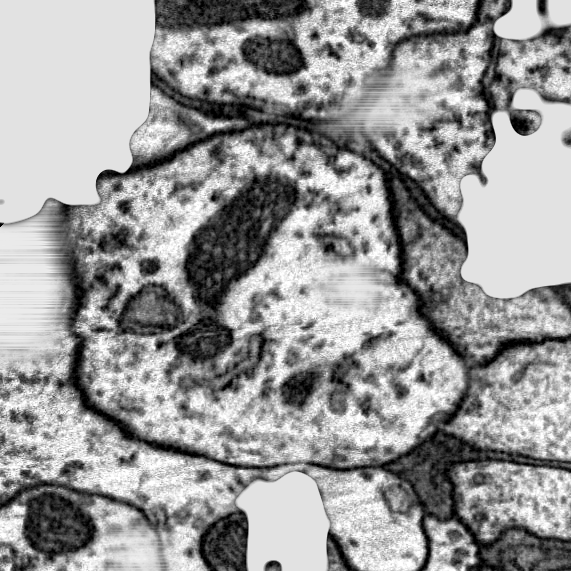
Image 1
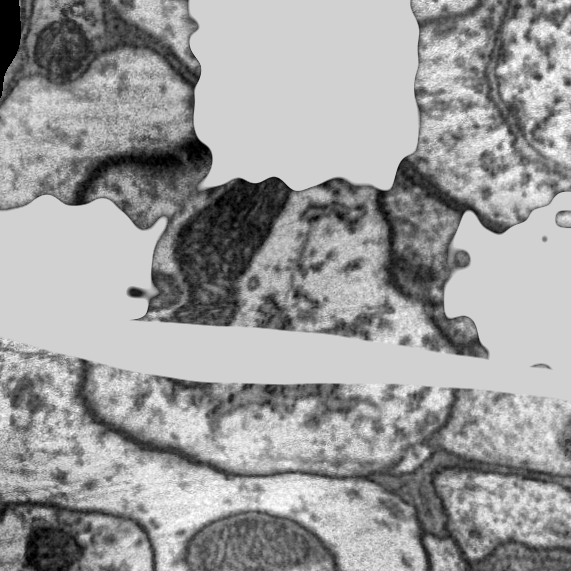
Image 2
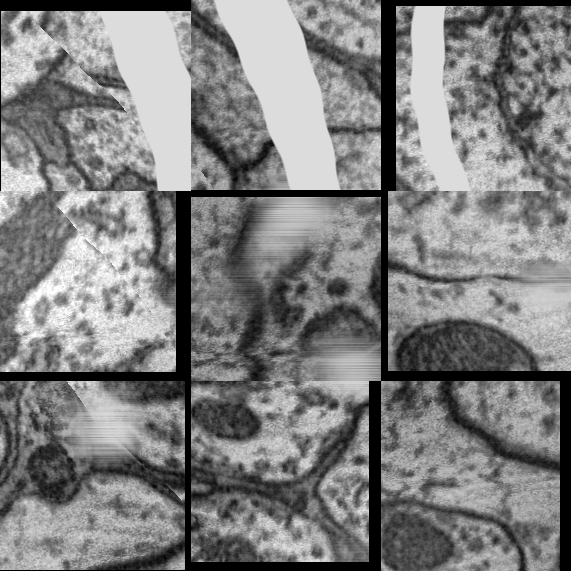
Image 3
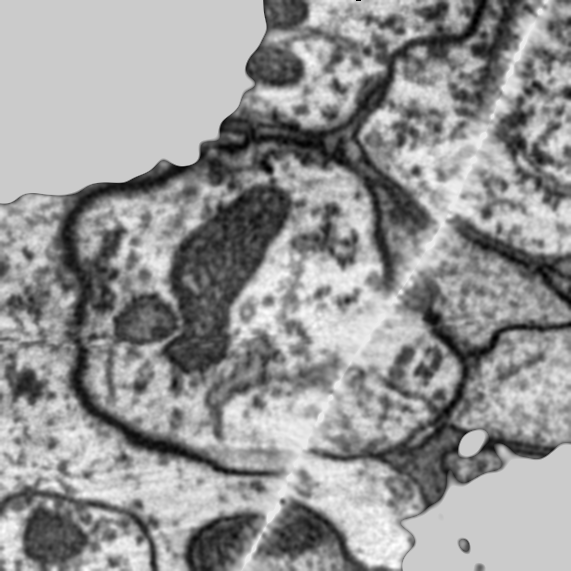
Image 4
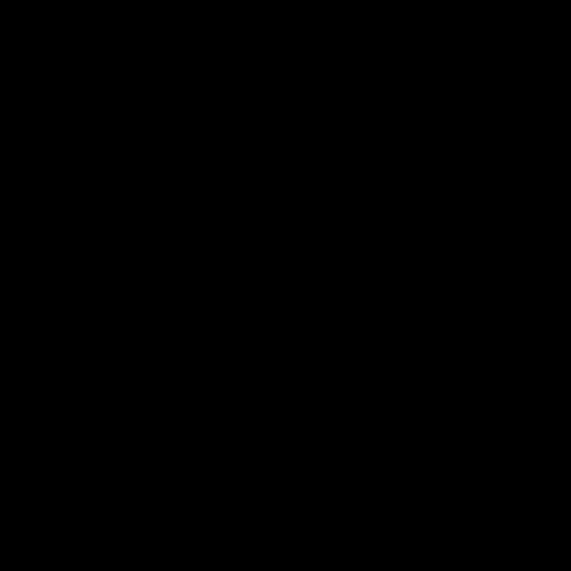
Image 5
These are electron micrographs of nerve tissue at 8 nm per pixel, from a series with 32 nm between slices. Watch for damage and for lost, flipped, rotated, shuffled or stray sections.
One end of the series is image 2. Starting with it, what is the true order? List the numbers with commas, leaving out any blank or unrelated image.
2, 4, 3, 1

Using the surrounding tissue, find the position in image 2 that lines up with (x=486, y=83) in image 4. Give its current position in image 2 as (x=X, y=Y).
(x=492, y=54)

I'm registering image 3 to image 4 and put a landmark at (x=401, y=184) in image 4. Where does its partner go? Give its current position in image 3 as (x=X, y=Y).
(x=357, y=538)

